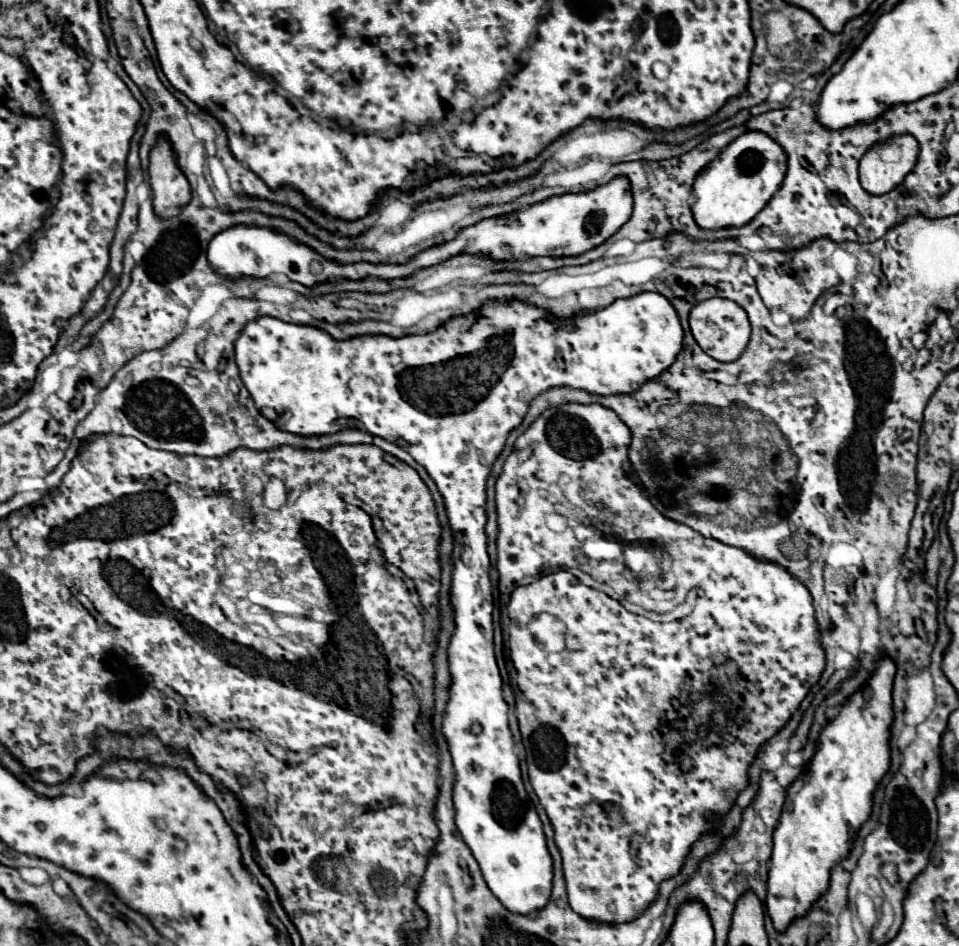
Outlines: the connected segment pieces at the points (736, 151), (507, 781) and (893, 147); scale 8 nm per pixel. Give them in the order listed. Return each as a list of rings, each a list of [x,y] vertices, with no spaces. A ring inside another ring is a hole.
[[[743,133],[741,137],[737,137],[731,145],[727,145],[727,149],[723,149],[723,153],[717,155],[715,161],[711,161],[697,175],[697,179],[693,183],[695,201],[691,205],[691,213],[693,213],[697,227],[725,229],[725,227],[747,225],[759,213],[759,209],[763,209],[763,205],[767,205],[767,201],[773,197],[775,189],[779,189],[779,185],[783,181],[783,169],[787,169],[787,157],[783,157],[783,149],[779,149],[779,145],[775,145],[775,141],[771,141],[771,137],[767,137],[765,133]]]
[[[639,293],[635,297],[629,299],[619,299],[615,303],[611,303],[607,309],[601,309],[597,313],[591,315],[583,315],[583,317],[575,317],[567,323],[563,321],[549,321],[549,313],[543,309],[537,309],[533,305],[525,305],[521,301],[511,301],[511,303],[499,303],[499,301],[491,301],[491,305],[483,305],[483,309],[479,309],[475,315],[467,315],[467,317],[457,317],[451,319],[449,323],[445,323],[443,327],[439,327],[433,333],[427,335],[411,335],[411,337],[401,337],[401,339],[391,339],[391,337],[357,337],[351,341],[335,341],[333,337],[329,337],[325,331],[309,327],[309,325],[291,325],[273,317],[259,317],[251,323],[245,325],[245,329],[241,331],[239,339],[235,341],[235,359],[237,359],[237,367],[241,373],[241,379],[245,383],[245,387],[249,389],[257,411],[267,419],[269,411],[275,413],[275,423],[279,423],[279,427],[283,431],[289,431],[293,435],[305,435],[305,437],[321,437],[321,435],[329,435],[329,433],[339,433],[345,429],[359,429],[365,431],[369,435],[377,435],[383,437],[399,447],[405,445],[405,451],[427,469],[427,473],[431,475],[431,479],[437,483],[437,489],[441,491],[443,499],[445,499],[445,507],[447,507],[447,517],[453,529],[453,537],[455,537],[455,547],[453,547],[453,585],[451,585],[451,605],[455,609],[455,633],[451,637],[449,643],[449,669],[451,669],[451,697],[445,709],[445,717],[443,717],[443,735],[447,737],[449,743],[449,751],[453,757],[453,767],[455,767],[455,787],[453,787],[453,803],[455,803],[455,823],[457,829],[463,837],[463,841],[469,845],[473,857],[477,859],[483,879],[487,883],[487,887],[491,889],[491,893],[501,901],[501,905],[513,913],[513,915],[531,915],[535,911],[541,911],[551,897],[551,883],[553,883],[553,859],[549,855],[547,843],[545,843],[545,833],[543,833],[543,825],[539,821],[539,817],[535,815],[531,803],[527,801],[527,791],[523,787],[523,779],[521,769],[519,769],[519,759],[513,751],[513,735],[509,731],[507,725],[507,703],[503,699],[503,691],[501,691],[501,675],[497,669],[497,661],[493,655],[493,595],[492,584],[489,579],[489,555],[487,555],[487,535],[485,535],[485,523],[487,523],[487,513],[485,513],[485,483],[487,477],[491,475],[493,463],[497,461],[499,453],[503,451],[503,445],[507,441],[507,435],[521,425],[523,417],[527,415],[527,409],[531,405],[531,401],[549,391],[551,387],[571,387],[571,389],[583,389],[591,395],[631,395],[637,389],[641,389],[643,383],[647,383],[649,379],[659,377],[677,357],[677,353],[683,347],[683,329],[679,323],[679,317],[675,313],[675,309],[671,307],[671,303],[659,295],[659,293]],[[473,725],[479,725],[481,731],[473,731]]]
[[[899,135],[877,143],[859,163],[861,187],[875,197],[893,191],[913,171],[917,155],[919,145],[911,135]]]

